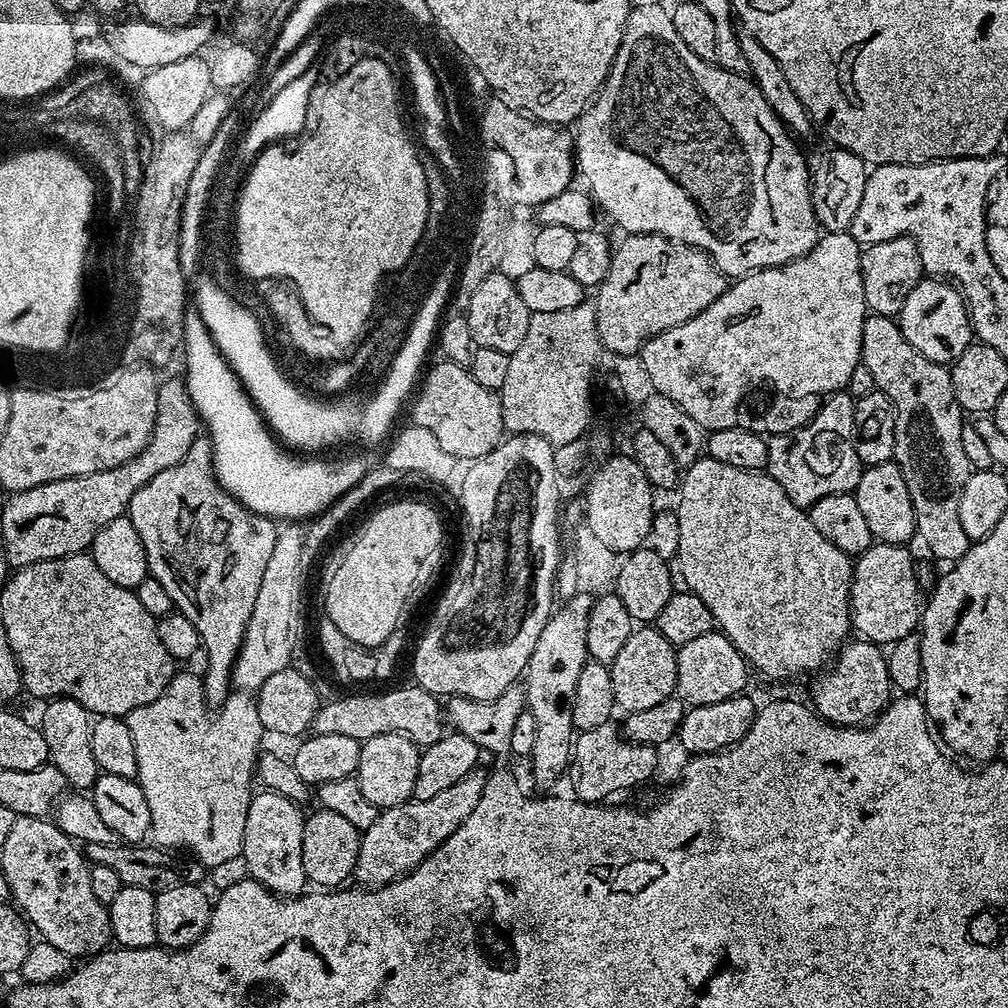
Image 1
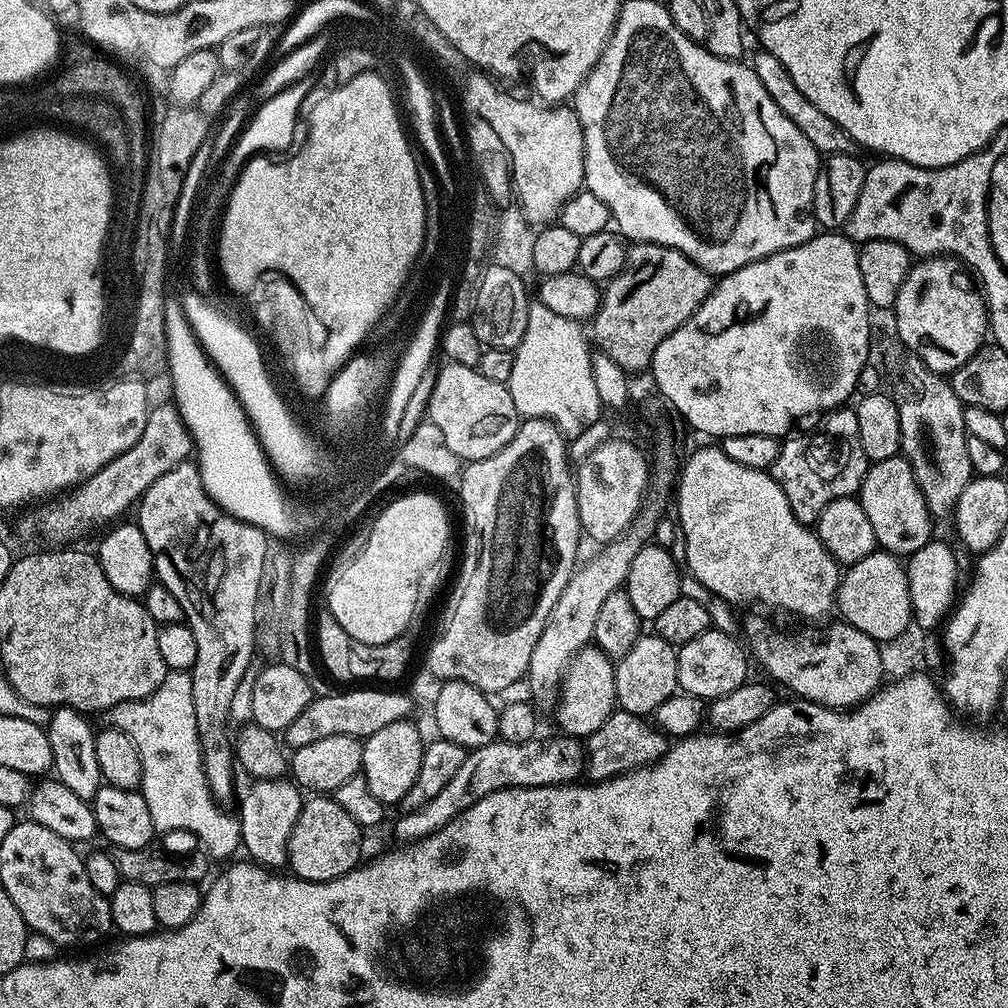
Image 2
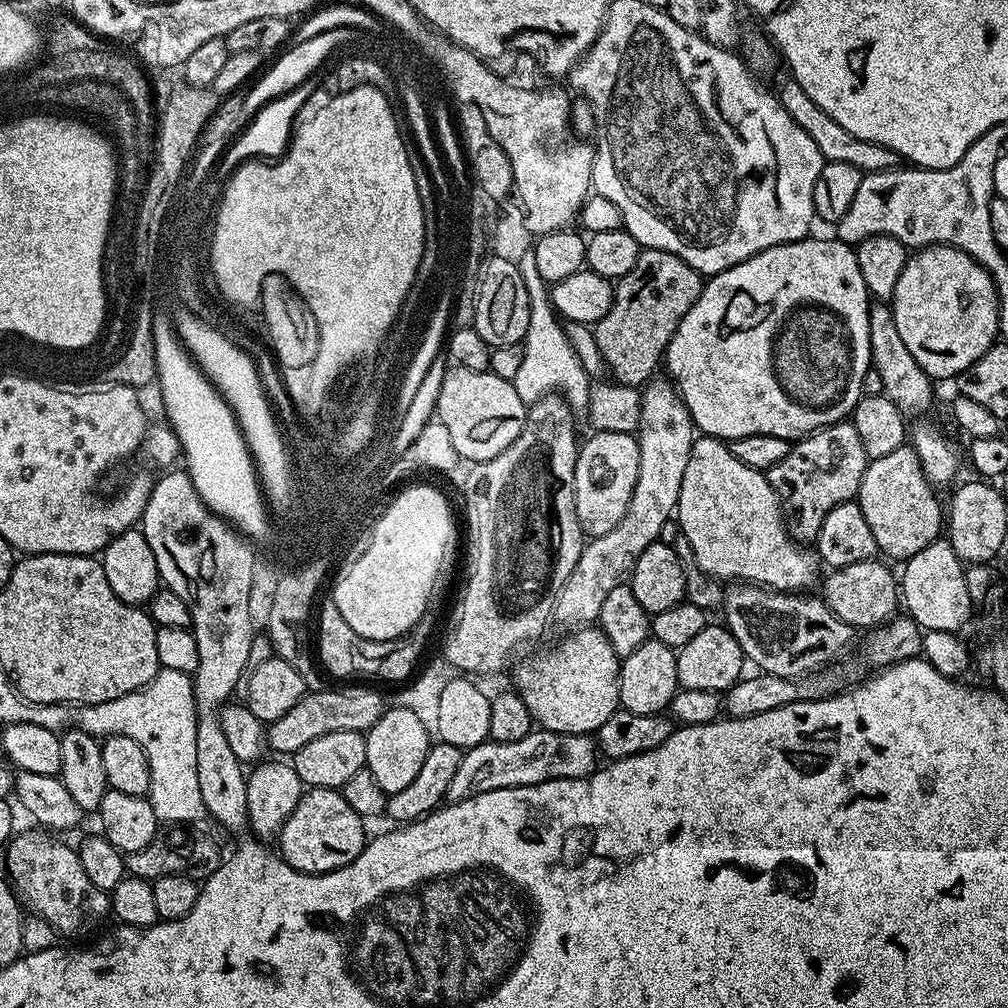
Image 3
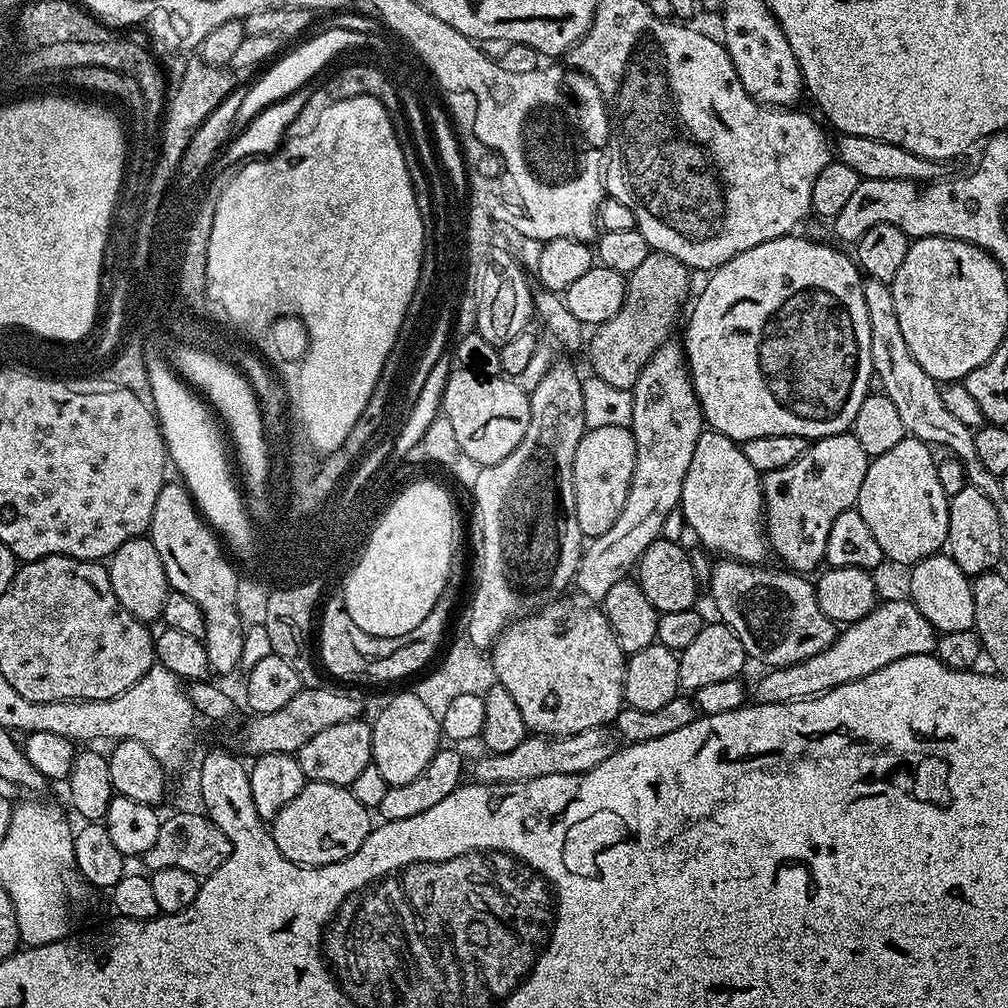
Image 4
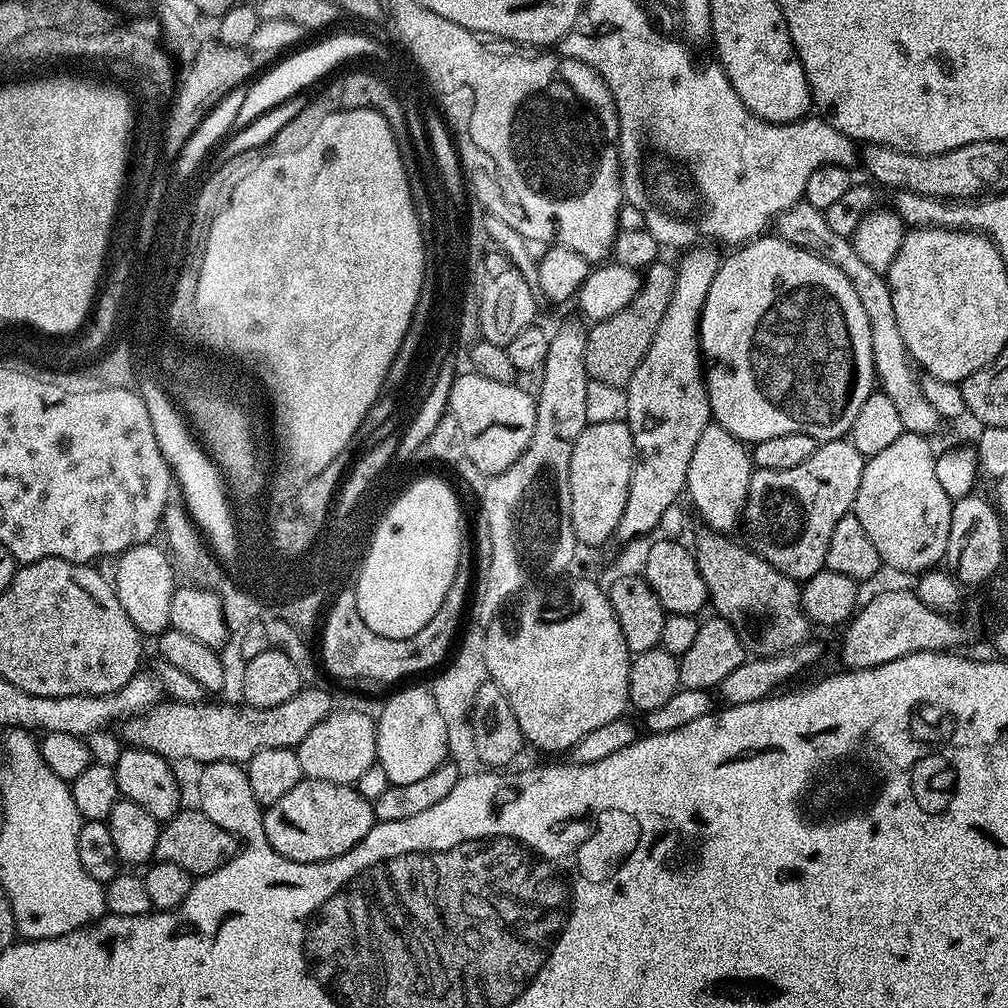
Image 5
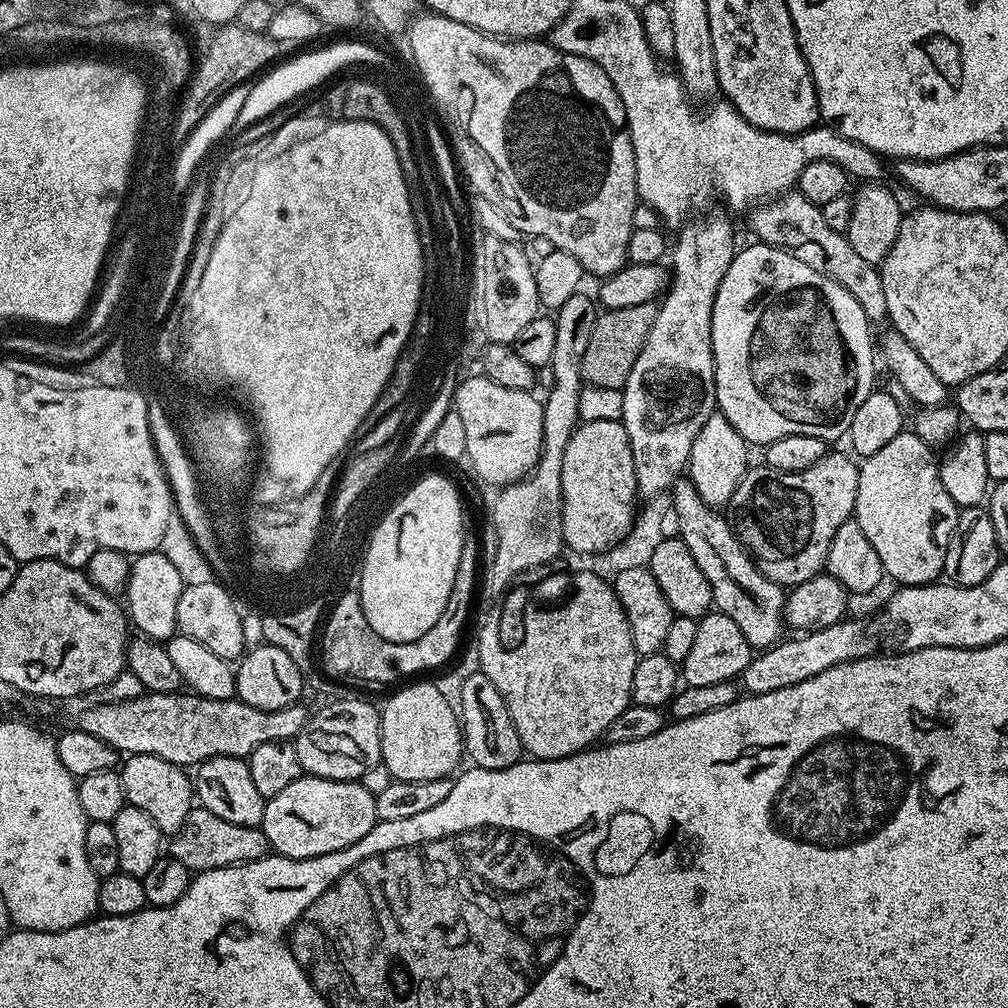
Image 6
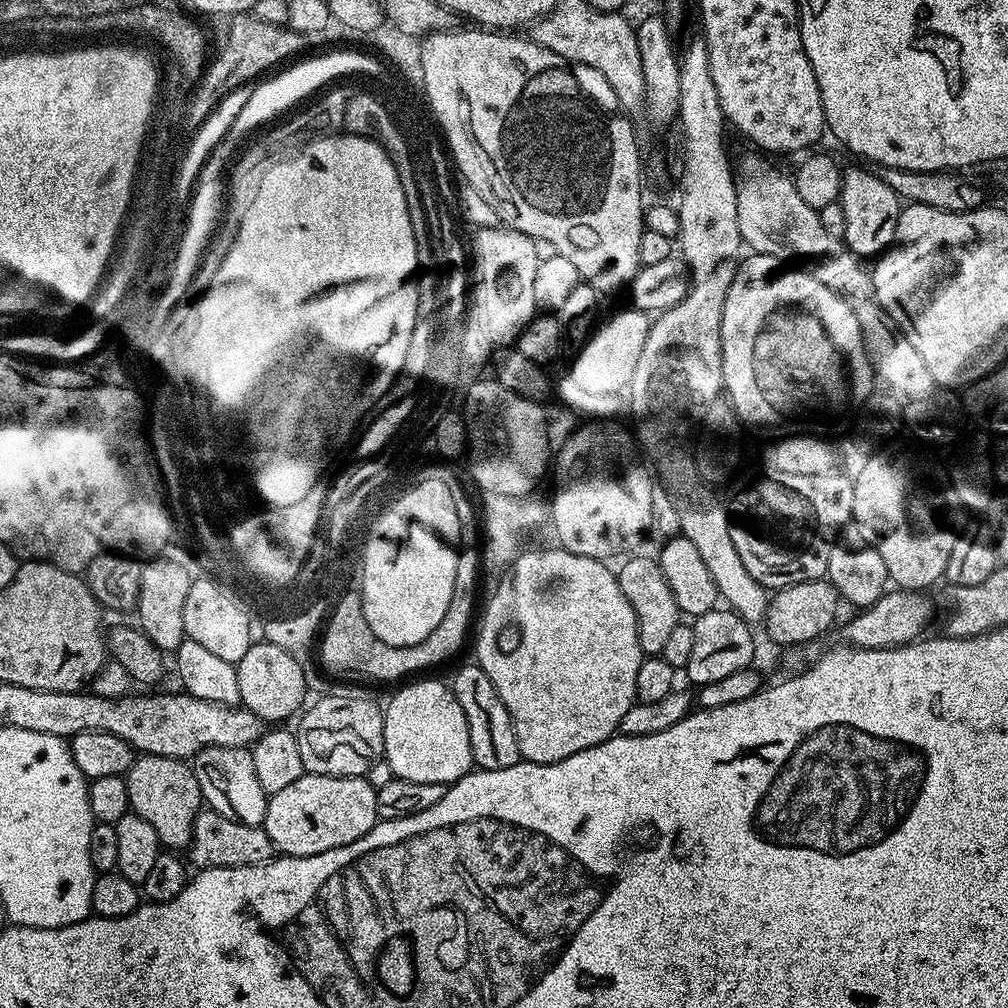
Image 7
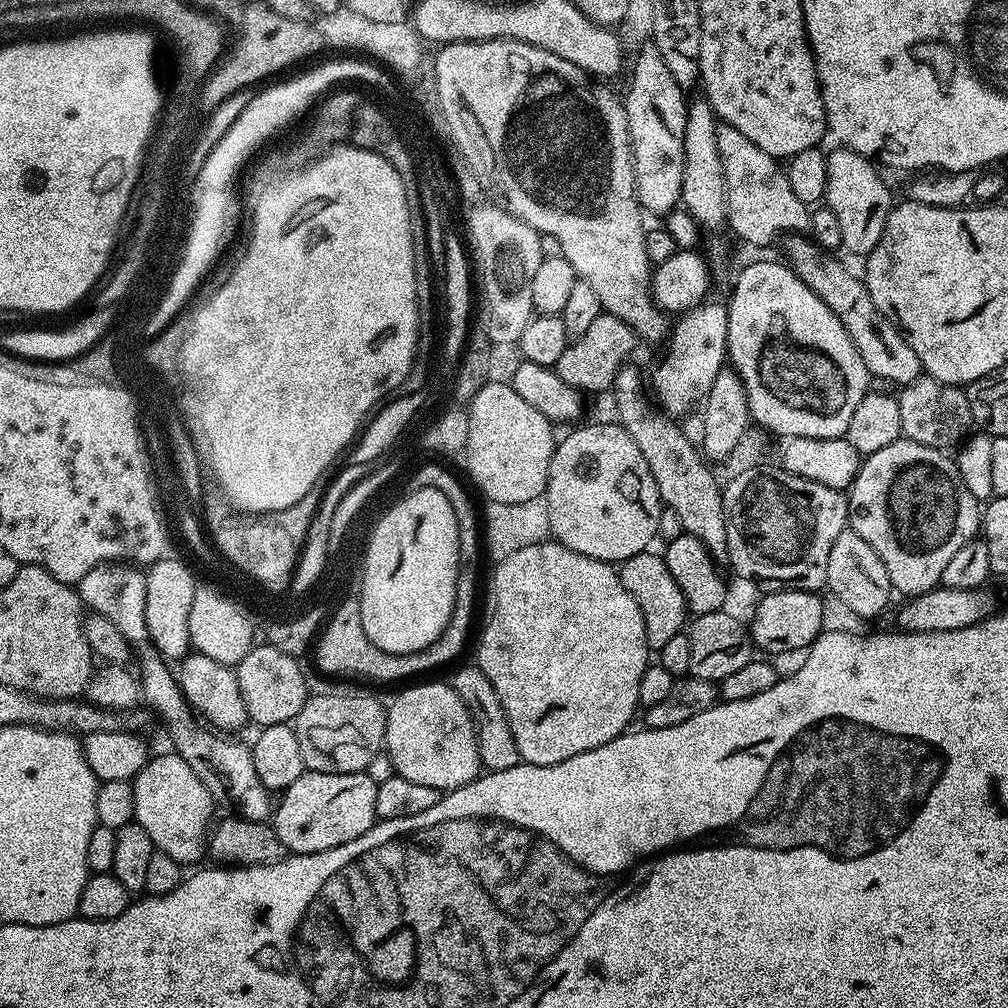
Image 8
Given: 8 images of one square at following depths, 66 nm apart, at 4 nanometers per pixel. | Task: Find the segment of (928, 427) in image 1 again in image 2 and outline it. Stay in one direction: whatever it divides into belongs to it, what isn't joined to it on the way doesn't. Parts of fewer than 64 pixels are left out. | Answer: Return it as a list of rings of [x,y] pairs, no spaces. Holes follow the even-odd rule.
[[[895,347],[888,352],[890,359],[900,360],[905,356],[900,364],[902,387],[897,401],[901,455],[914,470],[929,515],[949,519],[957,498],[974,474],[966,451],[965,407],[943,375],[930,371],[916,356],[906,354],[903,347]]]

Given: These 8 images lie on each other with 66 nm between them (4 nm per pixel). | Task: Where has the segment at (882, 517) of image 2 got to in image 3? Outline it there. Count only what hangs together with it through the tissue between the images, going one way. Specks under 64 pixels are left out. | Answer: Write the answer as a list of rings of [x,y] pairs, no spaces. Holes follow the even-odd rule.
[[[911,446],[868,461],[868,469],[862,474],[858,503],[862,514],[866,514],[866,523],[874,534],[874,542],[878,542],[880,552],[889,561],[905,562],[941,539],[942,508],[940,512],[940,500],[932,492],[935,492],[933,485],[924,477],[918,454]]]

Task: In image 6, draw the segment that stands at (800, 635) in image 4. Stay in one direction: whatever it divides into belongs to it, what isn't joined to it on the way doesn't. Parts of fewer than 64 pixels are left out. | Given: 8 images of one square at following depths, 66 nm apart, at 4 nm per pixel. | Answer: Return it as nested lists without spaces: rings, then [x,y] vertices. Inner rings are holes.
[[[687,478],[677,480],[670,489],[670,497],[671,507],[678,514],[680,531],[678,538],[686,546],[686,550],[694,554],[694,562],[698,562],[702,574],[706,574],[706,582],[710,582],[715,611],[726,614],[726,618],[731,618],[754,650],[763,650],[779,644],[786,632],[785,589],[770,578],[766,578],[762,570],[758,570],[748,551],[741,546],[729,517],[723,511],[702,502],[702,494],[698,494],[691,480]]]

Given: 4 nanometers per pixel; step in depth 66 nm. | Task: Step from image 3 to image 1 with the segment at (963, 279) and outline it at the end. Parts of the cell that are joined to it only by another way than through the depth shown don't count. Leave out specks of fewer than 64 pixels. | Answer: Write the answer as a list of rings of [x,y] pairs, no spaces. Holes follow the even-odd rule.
[[[921,278],[906,297],[898,323],[906,342],[910,342],[914,350],[918,350],[930,362],[945,366],[957,360],[962,350],[966,350],[974,340],[972,320],[968,316],[964,293],[944,278]]]

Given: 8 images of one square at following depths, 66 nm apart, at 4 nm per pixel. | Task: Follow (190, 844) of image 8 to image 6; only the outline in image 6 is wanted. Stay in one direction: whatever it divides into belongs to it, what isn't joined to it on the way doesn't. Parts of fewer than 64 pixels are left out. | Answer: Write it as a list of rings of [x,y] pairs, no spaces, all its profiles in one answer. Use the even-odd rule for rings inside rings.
[[[150,754],[128,756],[125,761],[125,764],[123,761],[118,768],[125,801],[134,806],[138,806],[138,810],[146,810],[146,814],[150,814],[150,818],[154,818],[154,826],[158,826],[160,832],[171,834],[178,831],[186,818],[186,814],[194,806],[193,777],[189,775],[189,773],[187,776],[187,774],[184,773],[187,771],[185,771],[181,765],[175,764],[174,762],[166,762],[166,758],[154,758]]]

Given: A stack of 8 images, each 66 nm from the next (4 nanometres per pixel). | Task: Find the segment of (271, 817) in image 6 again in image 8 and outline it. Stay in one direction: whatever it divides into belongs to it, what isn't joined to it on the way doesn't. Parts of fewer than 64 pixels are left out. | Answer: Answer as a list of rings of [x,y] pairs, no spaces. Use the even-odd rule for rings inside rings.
[[[305,770],[294,786],[284,789],[279,797],[276,817],[270,820],[278,838],[292,854],[311,854],[354,842],[377,823],[374,794],[377,784],[367,771],[330,774]]]

